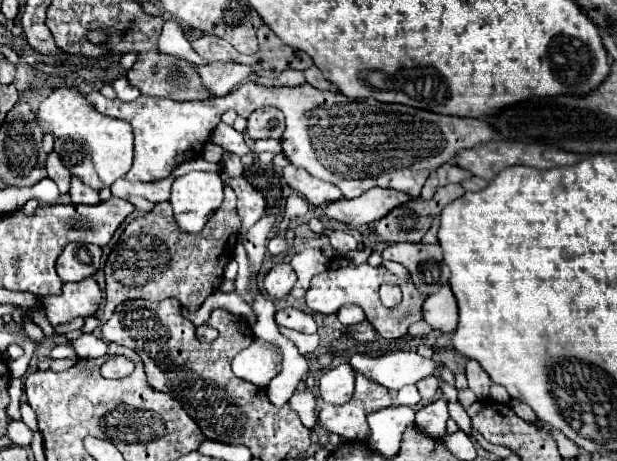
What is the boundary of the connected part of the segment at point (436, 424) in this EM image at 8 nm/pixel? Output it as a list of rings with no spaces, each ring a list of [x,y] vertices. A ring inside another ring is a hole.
[[[443,399],[427,403],[417,411],[417,425],[423,429],[423,433],[441,439],[445,435],[445,423],[447,423],[447,403]]]

